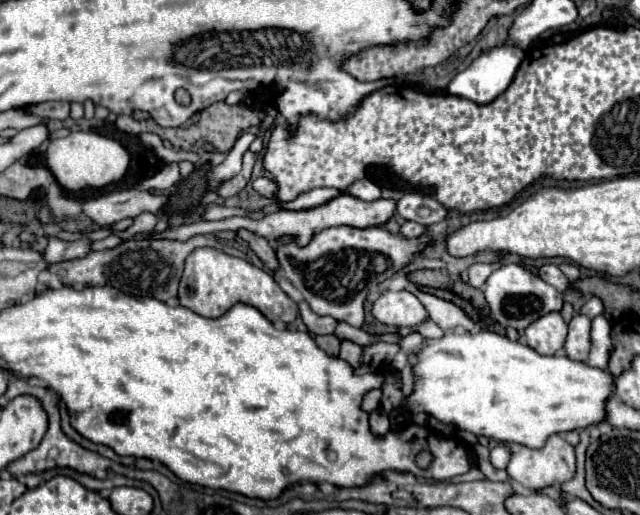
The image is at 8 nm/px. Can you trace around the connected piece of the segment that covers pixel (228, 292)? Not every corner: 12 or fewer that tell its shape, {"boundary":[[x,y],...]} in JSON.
{"boundary":[[212,247],[186,257],[178,301],[210,319],[236,303],[292,323],[268,271]]}

